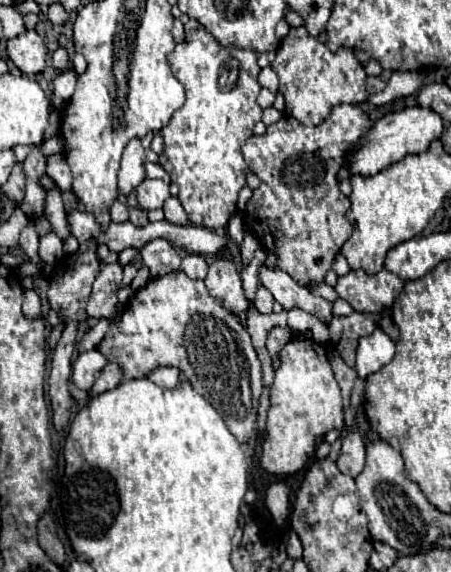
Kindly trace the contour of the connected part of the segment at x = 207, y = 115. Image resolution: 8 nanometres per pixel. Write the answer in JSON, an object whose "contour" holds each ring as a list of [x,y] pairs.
{"contour":[[[188,20],[188,22],[184,24],[184,34],[186,34],[184,40],[176,44],[174,52],[170,52],[170,56],[168,56],[168,64],[170,64],[172,72],[174,72],[174,76],[178,78],[178,82],[186,88],[186,102],[184,102],[184,106],[182,106],[178,112],[174,112],[172,120],[168,122],[168,126],[160,130],[160,134],[162,134],[162,138],[164,138],[164,152],[160,154],[160,166],[164,166],[166,170],[170,168],[170,172],[172,172],[172,180],[174,180],[174,182],[178,184],[178,188],[180,188],[180,192],[178,192],[178,200],[180,200],[182,208],[186,210],[190,224],[218,230],[218,228],[226,228],[226,226],[228,226],[230,216],[236,212],[238,192],[246,186],[246,178],[248,178],[248,174],[252,174],[252,170],[248,168],[246,160],[242,158],[242,150],[240,150],[240,148],[242,148],[242,144],[252,136],[252,128],[254,128],[254,124],[262,118],[262,108],[260,108],[258,102],[256,102],[256,98],[258,98],[258,94],[260,94],[260,84],[256,82],[256,80],[258,80],[260,66],[256,64],[256,58],[258,58],[258,56],[256,56],[254,50],[250,50],[250,48],[236,48],[236,46],[222,46],[222,44],[220,44],[220,42],[218,42],[218,40],[216,40],[208,30],[206,30],[206,28],[202,28],[202,24],[198,24],[198,20]]]}

